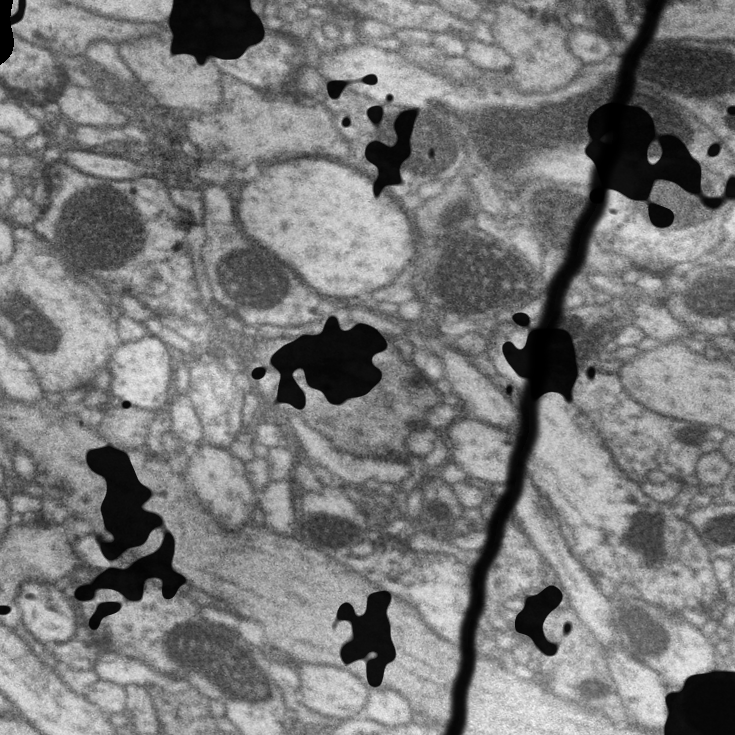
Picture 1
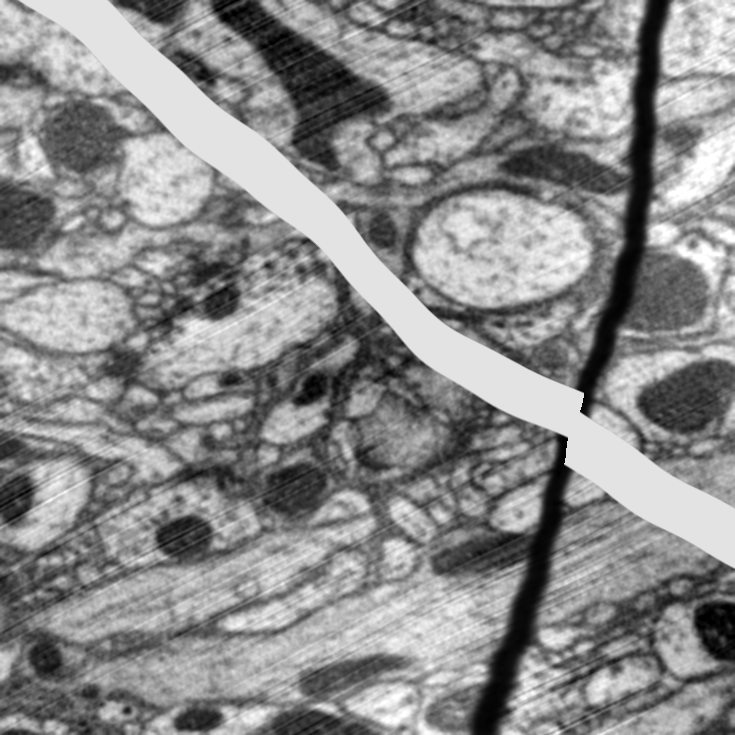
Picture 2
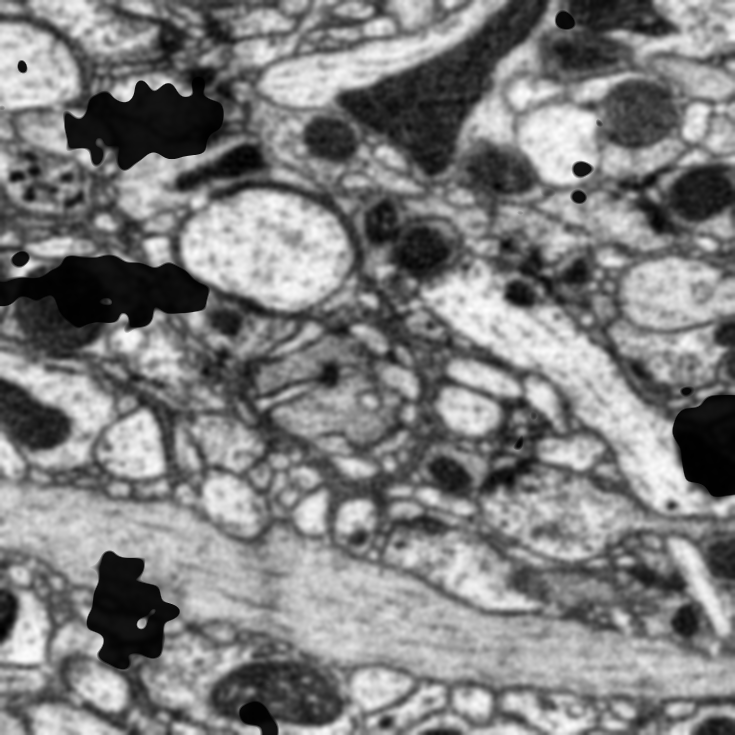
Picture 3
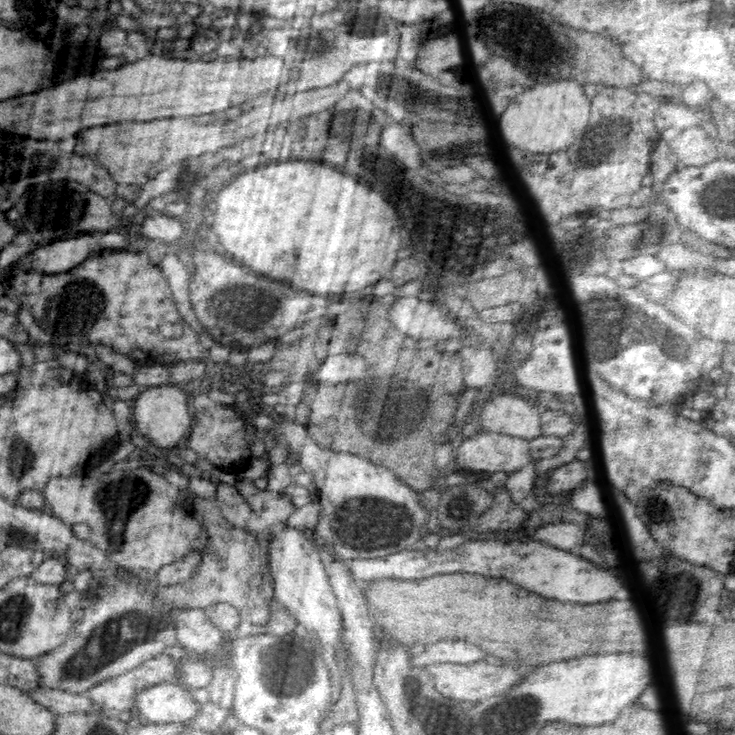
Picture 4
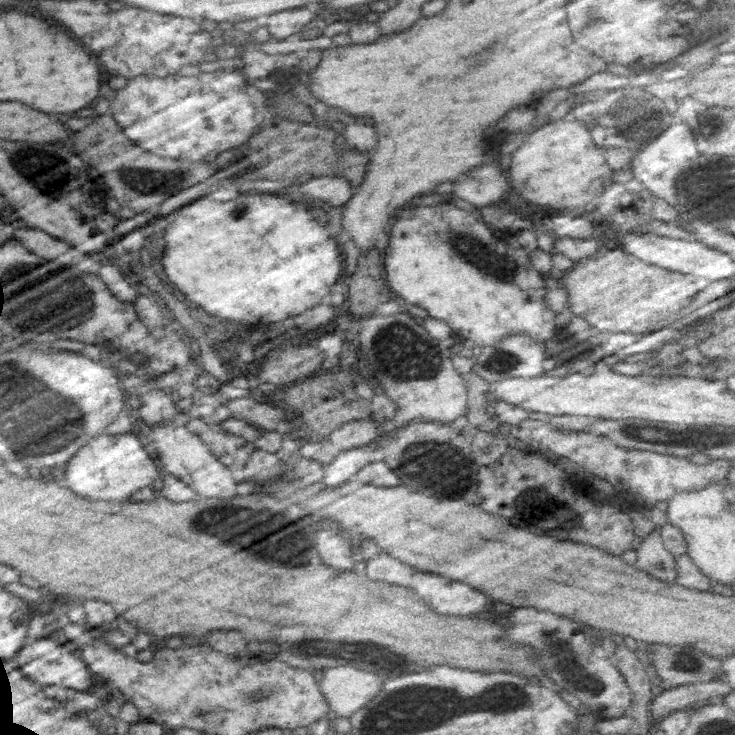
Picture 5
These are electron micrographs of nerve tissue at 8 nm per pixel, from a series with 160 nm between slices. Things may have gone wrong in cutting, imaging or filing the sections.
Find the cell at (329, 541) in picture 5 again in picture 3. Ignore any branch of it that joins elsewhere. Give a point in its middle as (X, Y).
(355, 522)

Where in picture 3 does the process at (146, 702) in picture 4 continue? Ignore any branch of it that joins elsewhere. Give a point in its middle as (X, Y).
(102, 686)

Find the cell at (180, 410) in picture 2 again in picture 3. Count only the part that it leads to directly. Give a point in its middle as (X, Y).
(486, 376)

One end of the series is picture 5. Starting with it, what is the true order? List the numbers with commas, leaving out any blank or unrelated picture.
5, 2, 3, 1, 4

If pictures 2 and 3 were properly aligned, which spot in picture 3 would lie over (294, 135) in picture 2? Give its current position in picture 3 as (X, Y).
(463, 150)

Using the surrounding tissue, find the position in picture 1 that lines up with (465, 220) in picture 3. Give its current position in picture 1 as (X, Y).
(527, 261)

